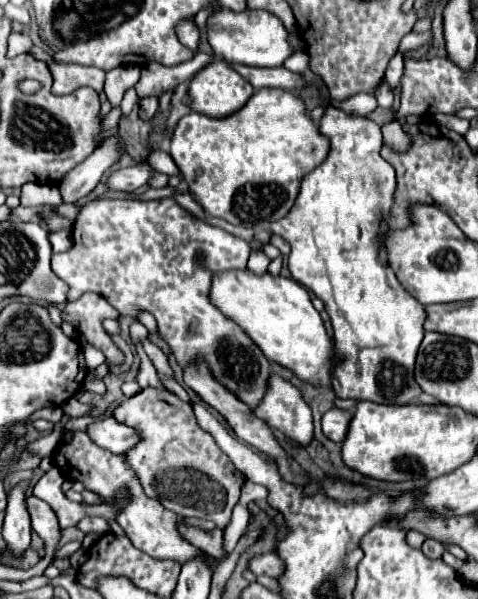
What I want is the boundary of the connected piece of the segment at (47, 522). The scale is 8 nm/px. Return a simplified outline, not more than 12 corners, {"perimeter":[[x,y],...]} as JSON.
{"perimeter":[[35,495],[27,497],[33,531],[45,543],[51,563],[61,527],[55,511]]}

